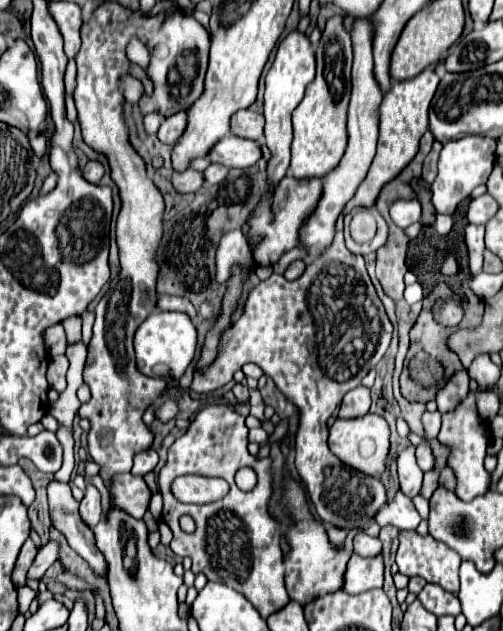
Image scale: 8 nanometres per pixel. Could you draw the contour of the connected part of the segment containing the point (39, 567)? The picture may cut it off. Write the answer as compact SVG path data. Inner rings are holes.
M50 542L50 544L42 546L36 554L36 560L28 568L26 578L28 580L40 580L44 576L44 572L56 562L56 558L58 558L58 544L56 542Z

